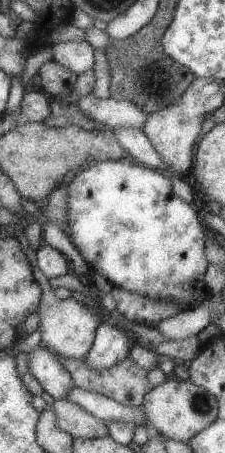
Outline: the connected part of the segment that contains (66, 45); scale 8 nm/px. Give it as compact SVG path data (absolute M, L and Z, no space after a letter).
M84 39L54 43L51 46L51 54L52 60L76 76L92 69L94 62L93 48Z

